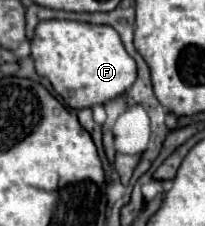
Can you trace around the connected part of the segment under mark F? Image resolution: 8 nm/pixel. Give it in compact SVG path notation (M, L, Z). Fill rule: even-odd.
M40 21L30 41L36 73L46 77L54 91L72 109L84 109L124 95L136 79L136 63L122 47L120 35L108 25L80 21Z

